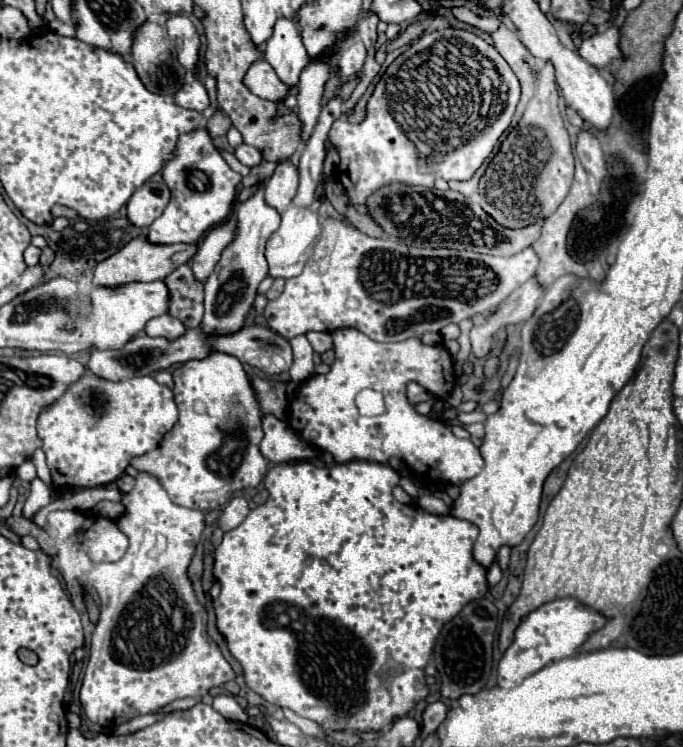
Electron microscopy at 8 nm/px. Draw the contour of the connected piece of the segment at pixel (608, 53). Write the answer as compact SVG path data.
M608 27L602 33L596 33L588 39L582 41L580 45L580 55L594 67L606 67L612 59L622 57L620 51L620 29L618 27Z

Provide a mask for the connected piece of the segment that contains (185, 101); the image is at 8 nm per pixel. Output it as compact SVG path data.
M194 79L194 81L188 81L180 87L180 91L174 97L174 103L184 107L184 109L204 111L210 105L210 99L208 99L208 93L206 93L204 85L198 79Z

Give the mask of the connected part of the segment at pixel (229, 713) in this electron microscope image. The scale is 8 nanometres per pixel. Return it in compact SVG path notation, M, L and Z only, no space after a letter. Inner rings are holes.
M216 695L212 707L214 707L222 717L226 717L226 719L230 719L230 721L246 723L246 719L248 719L246 713L244 713L244 709L236 703L236 699L234 699L232 695Z

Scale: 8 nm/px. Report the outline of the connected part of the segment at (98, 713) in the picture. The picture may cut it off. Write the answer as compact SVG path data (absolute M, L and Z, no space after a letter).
M140 471L138 477L136 477L136 485L134 489L124 495L122 503L126 505L126 515L122 515L120 519L116 519L116 525L126 533L126 537L130 539L130 547L126 551L126 555L116 561L116 563L102 563L102 565L94 565L84 553L78 555L78 563L88 571L88 579L92 583L92 587L96 589L98 597L100 597L100 619L96 623L96 631L92 635L91 644L89 647L88 657L86 661L86 673L84 673L84 681L82 681L82 689L80 689L80 703L82 703L82 709L86 713L86 717L92 721L92 723L98 723L102 727L108 727L108 729L114 729L118 727L120 723L124 721L130 721L132 717L138 717L138 715L146 715L146 713L152 713L152 711L158 711L160 707L172 703L174 699L182 699L182 697L202 697L208 693L210 687L218 687L226 681L232 681L234 679L234 671L230 667L230 663L222 657L218 645L214 641L210 641L206 637L206 629L204 629L204 607L196 601L194 597L194 591L192 591L192 585L188 581L188 575L186 575L186 569L190 565L190 559L194 555L194 549L196 549L196 543L200 541L200 535L202 535L202 529L206 527L204 523L204 513L198 511L198 509L186 509L186 507L180 507L176 503L170 501L166 489L162 487L162 483L158 481L158 477L146 473L146 471Z

